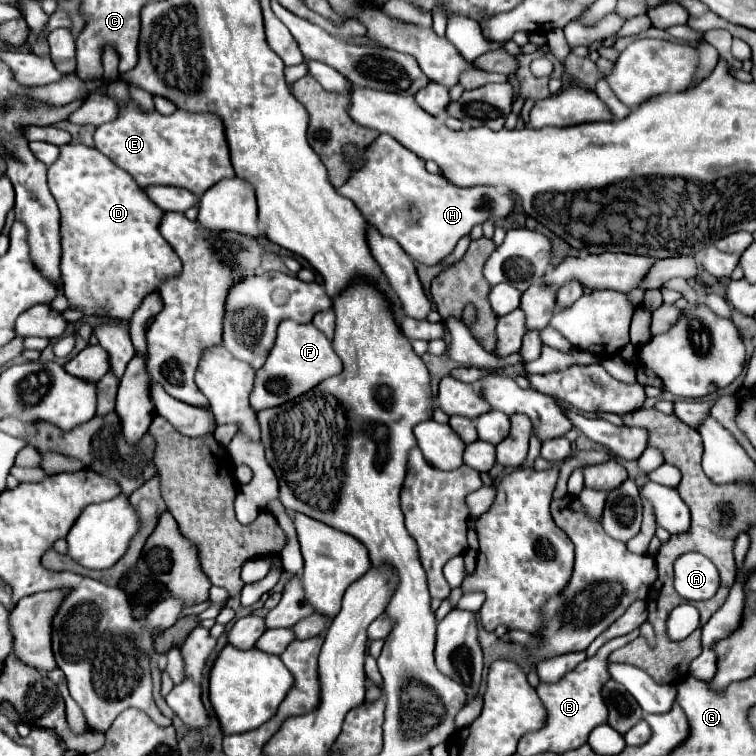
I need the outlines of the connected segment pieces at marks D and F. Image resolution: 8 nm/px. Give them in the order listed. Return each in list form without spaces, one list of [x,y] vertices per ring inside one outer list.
[[[83,144],[61,146],[61,156],[49,166],[49,190],[61,210],[61,278],[71,308],[83,308],[85,316],[129,320],[149,292],[157,290],[163,280],[179,274],[181,260],[159,232],[163,210],[153,206],[137,182],[97,148]]]
[[[281,322],[277,332],[277,342],[273,350],[269,352],[269,358],[263,368],[257,370],[255,376],[255,388],[251,394],[251,408],[255,412],[261,412],[265,408],[281,406],[311,388],[315,388],[319,382],[337,376],[343,370],[341,358],[335,354],[331,342],[317,330],[311,322],[299,324],[299,322]]]

